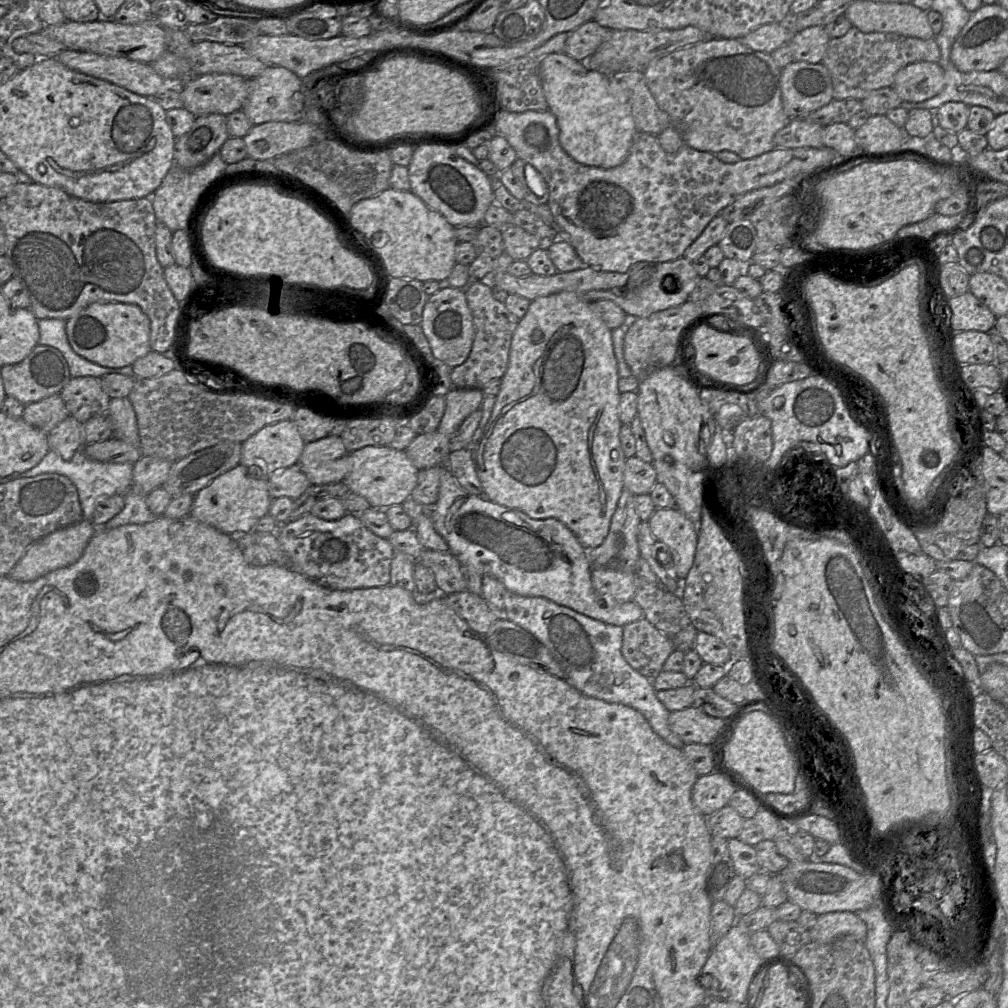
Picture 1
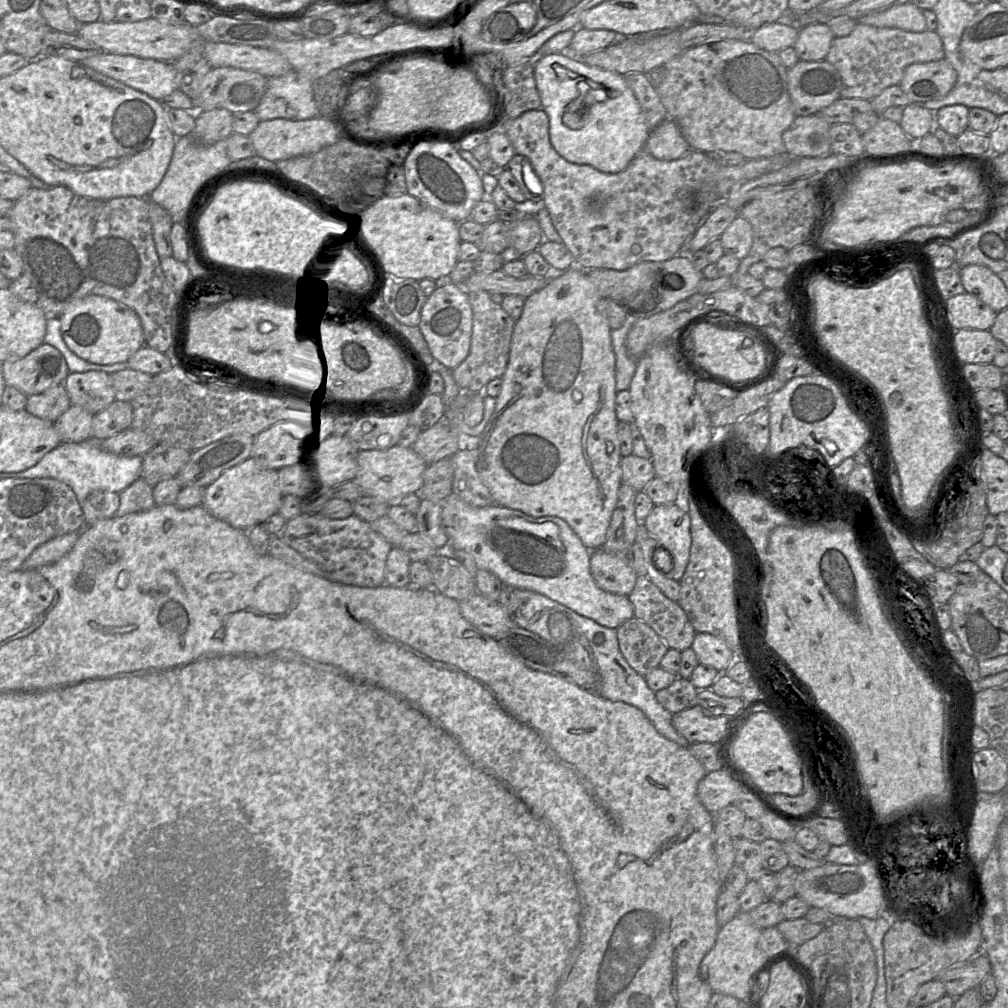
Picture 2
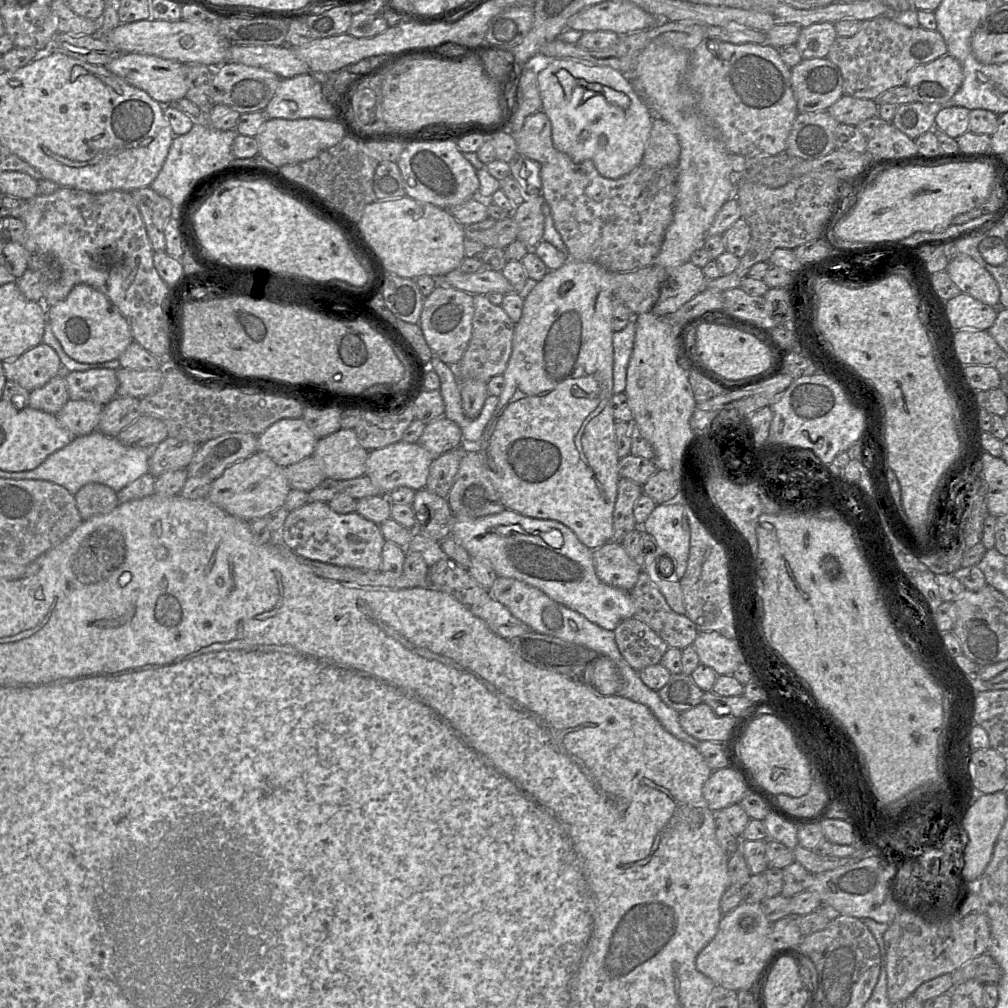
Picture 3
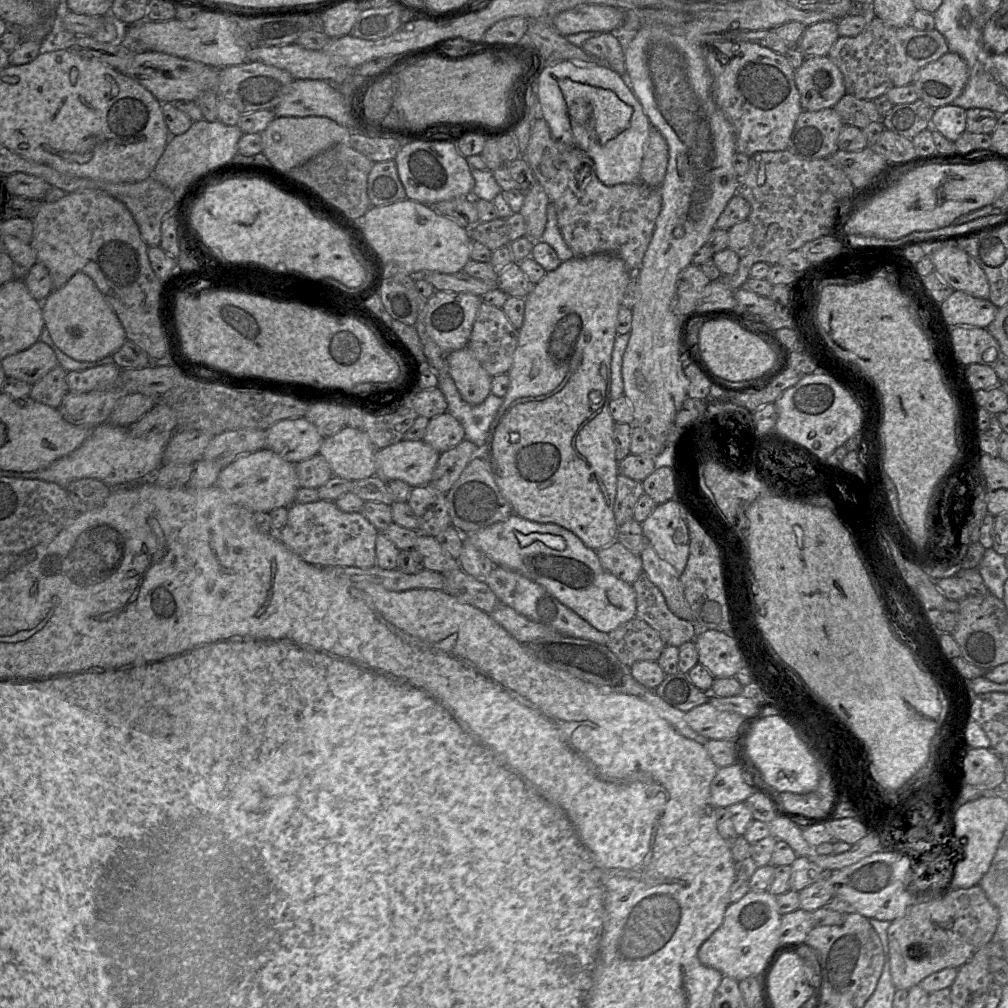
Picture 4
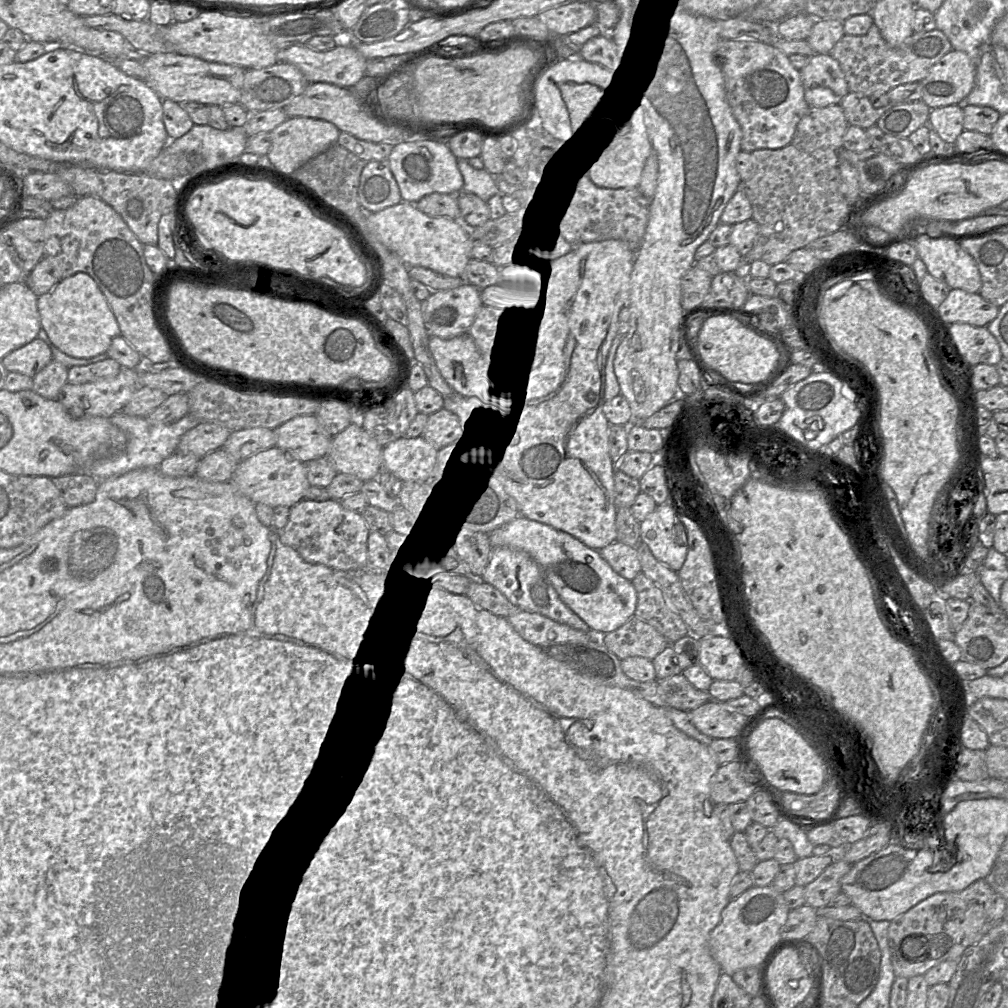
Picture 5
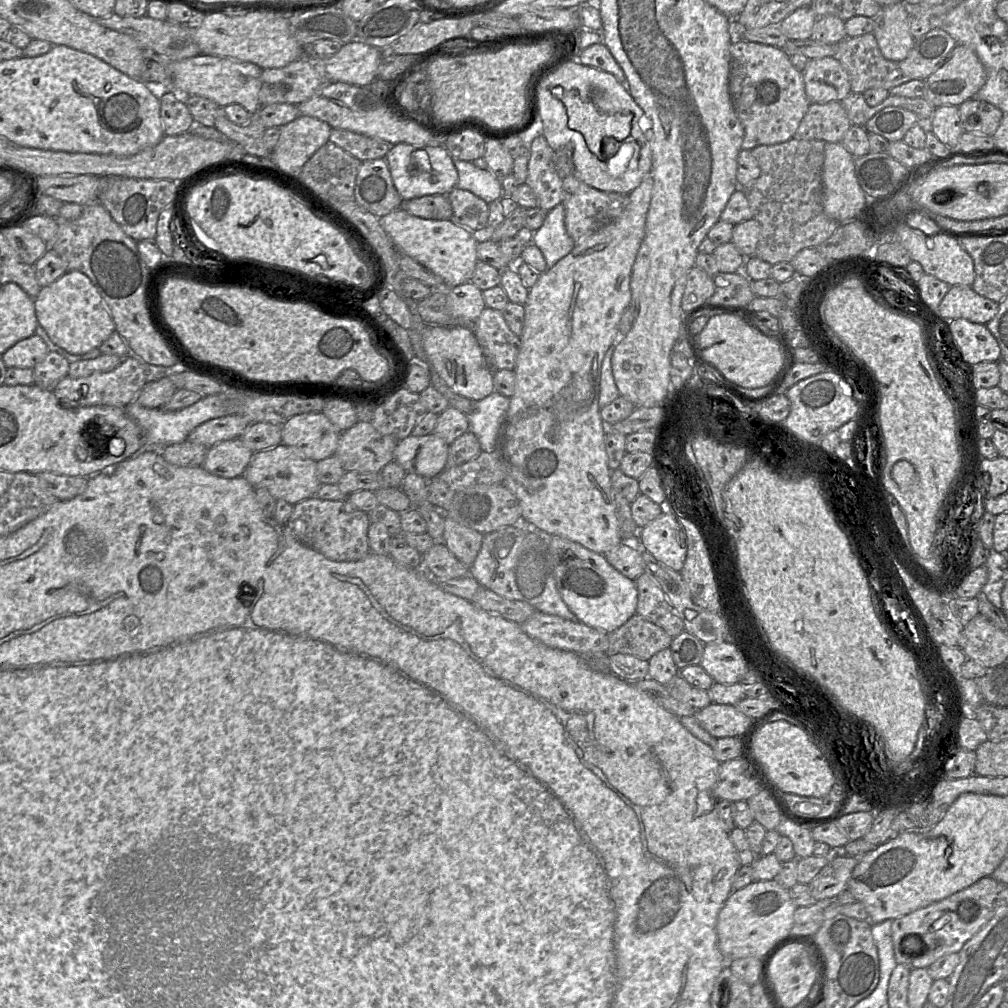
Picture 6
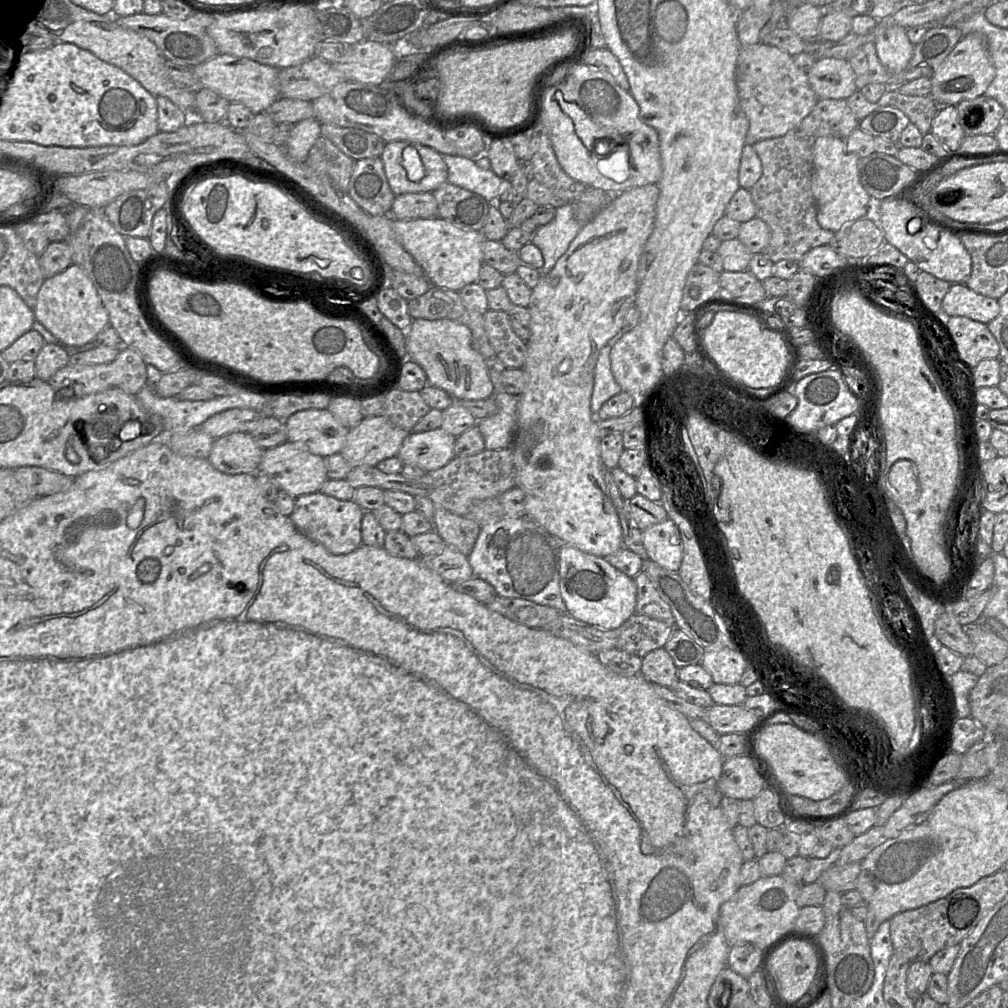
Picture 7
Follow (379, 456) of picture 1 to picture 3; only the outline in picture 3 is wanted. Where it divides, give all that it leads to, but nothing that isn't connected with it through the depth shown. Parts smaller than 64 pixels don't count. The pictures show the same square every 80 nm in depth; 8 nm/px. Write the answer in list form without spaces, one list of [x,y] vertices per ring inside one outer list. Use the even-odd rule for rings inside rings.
[[[400,441],[384,448],[369,451],[365,464],[365,475],[380,488],[382,495],[389,494],[401,486],[419,491],[427,486],[432,461],[431,455],[418,443]]]

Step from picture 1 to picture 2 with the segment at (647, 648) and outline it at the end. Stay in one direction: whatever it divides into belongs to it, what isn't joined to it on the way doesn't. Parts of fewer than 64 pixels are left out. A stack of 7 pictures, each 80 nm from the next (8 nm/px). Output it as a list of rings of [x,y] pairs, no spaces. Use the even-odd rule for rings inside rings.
[[[635,617],[617,628],[617,638],[622,655],[642,676],[659,667],[669,649],[650,626]]]

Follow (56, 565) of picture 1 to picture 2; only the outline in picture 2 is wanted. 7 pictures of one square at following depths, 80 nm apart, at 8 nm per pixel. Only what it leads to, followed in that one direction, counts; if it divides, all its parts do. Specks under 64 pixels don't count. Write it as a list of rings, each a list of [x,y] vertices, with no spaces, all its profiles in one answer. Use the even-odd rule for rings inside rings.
[[[71,532],[41,544],[22,563],[20,569],[33,570],[57,562],[73,548],[79,535],[80,532]]]

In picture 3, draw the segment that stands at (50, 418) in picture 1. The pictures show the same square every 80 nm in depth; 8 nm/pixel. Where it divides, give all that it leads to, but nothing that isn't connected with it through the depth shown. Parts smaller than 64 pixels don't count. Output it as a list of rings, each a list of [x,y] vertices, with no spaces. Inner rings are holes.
[[[65,374],[51,378],[44,386],[30,391],[28,406],[56,415],[69,400]]]

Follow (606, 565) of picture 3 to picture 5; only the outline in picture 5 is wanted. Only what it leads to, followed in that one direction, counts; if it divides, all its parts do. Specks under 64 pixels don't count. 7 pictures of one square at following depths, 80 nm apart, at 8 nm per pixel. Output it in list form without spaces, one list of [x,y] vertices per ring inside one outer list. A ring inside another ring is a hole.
[[[615,541],[599,552],[616,573],[629,581],[641,572],[641,564],[635,547]]]

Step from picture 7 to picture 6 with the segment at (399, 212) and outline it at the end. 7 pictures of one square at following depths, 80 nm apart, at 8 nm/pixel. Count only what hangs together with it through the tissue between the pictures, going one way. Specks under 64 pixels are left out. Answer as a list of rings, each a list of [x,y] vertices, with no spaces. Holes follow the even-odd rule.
[[[425,195],[403,200],[400,208],[410,215],[428,220],[449,220],[453,214],[447,195]]]

